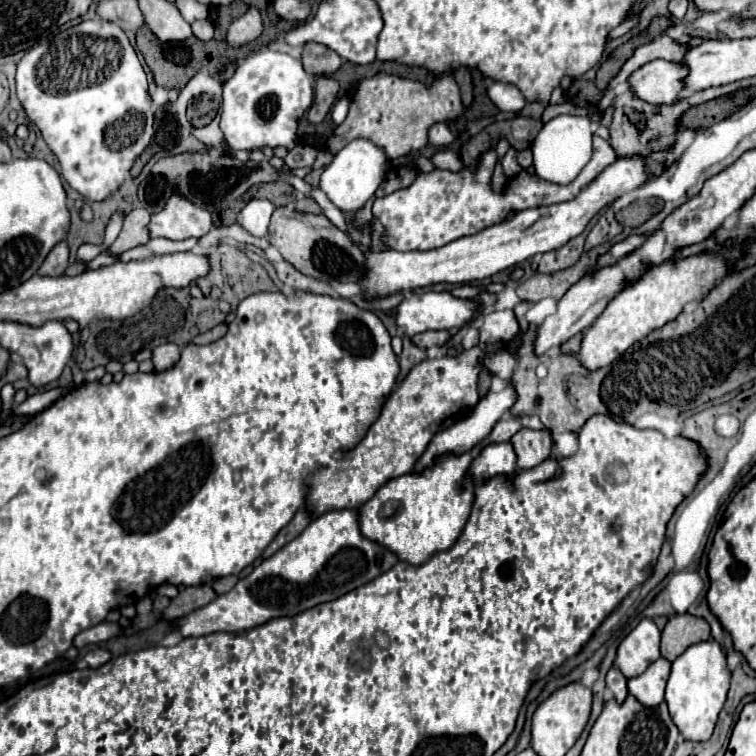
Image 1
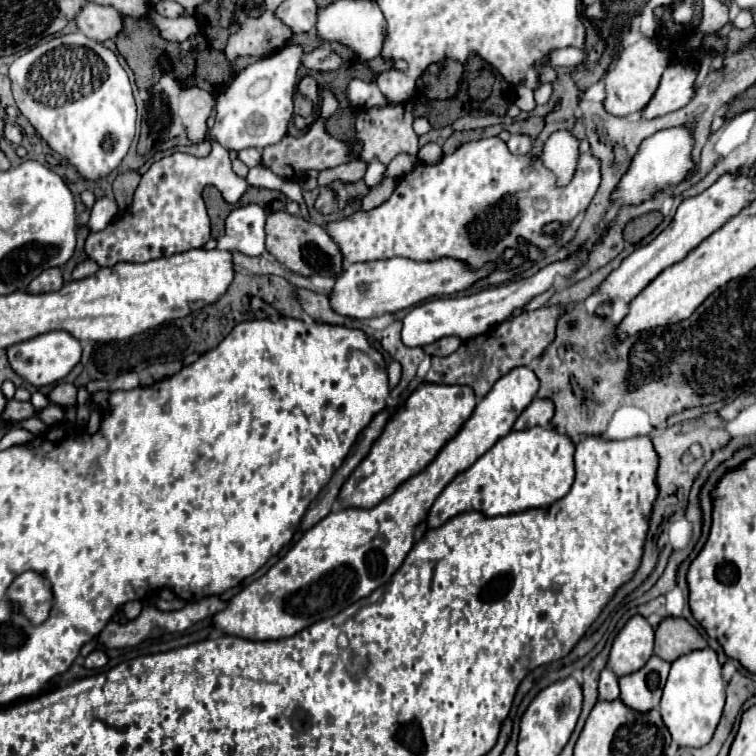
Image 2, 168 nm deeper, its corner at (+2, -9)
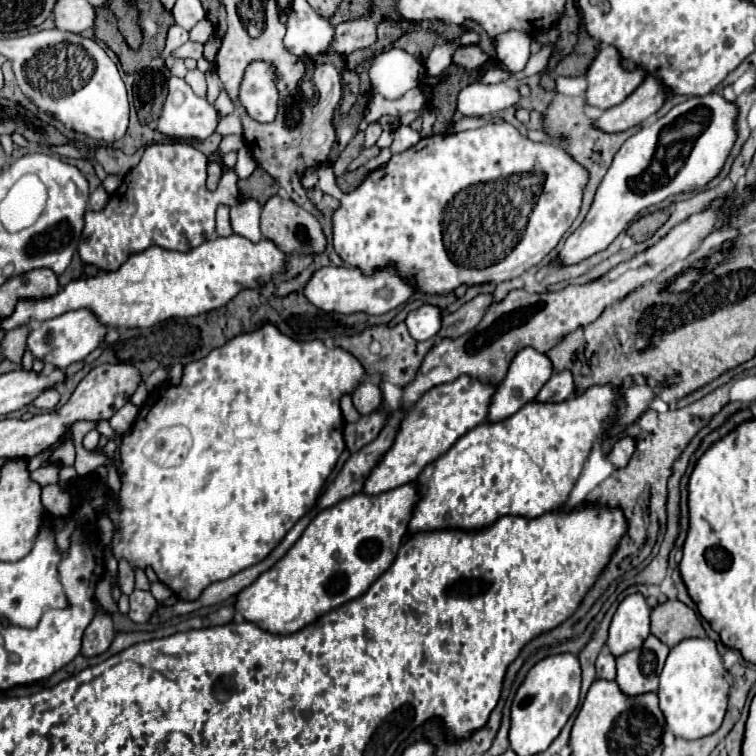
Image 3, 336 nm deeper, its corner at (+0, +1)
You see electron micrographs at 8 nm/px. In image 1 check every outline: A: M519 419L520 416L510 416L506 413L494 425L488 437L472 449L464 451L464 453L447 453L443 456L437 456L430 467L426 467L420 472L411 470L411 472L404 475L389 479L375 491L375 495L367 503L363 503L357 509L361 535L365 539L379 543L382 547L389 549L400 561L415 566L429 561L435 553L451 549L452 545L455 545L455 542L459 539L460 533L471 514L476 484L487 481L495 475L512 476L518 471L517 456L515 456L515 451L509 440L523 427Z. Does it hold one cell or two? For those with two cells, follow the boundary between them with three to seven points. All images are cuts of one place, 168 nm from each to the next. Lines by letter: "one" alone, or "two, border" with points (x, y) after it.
A: two, border (508, 442), (493, 442), (489, 444), (472, 461), (469, 473), (476, 483)

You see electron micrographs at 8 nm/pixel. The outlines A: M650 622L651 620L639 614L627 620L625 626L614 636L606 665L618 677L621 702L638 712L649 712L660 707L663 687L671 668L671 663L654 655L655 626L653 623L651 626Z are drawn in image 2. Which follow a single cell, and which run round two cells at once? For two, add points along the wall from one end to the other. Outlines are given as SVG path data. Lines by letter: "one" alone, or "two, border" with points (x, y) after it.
A: two, border (653, 654), (640, 668), (618, 677)

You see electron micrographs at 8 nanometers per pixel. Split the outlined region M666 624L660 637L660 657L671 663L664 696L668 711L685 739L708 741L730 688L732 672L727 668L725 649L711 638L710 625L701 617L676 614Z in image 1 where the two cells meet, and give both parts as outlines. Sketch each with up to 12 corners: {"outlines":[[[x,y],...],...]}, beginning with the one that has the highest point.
{"outlines":[[[689,612],[668,618],[660,657],[670,663],[712,637],[709,623]],[[711,638],[671,663],[664,699],[689,741],[708,741],[732,675]]]}

